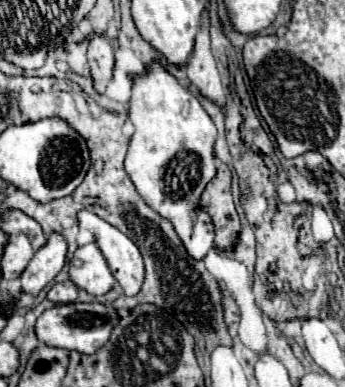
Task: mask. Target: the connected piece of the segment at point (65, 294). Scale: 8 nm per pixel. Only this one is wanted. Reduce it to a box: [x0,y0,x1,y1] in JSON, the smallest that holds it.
[48,283,78,303]

